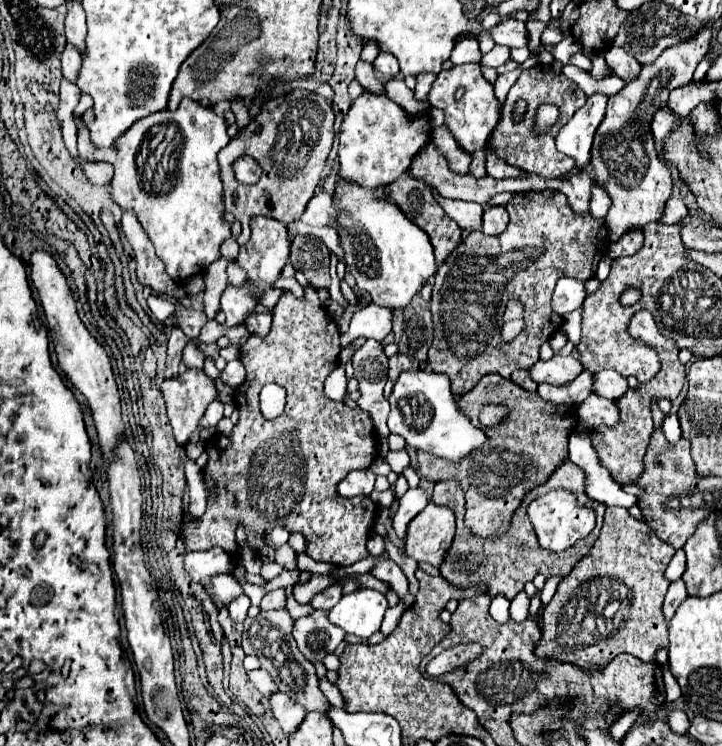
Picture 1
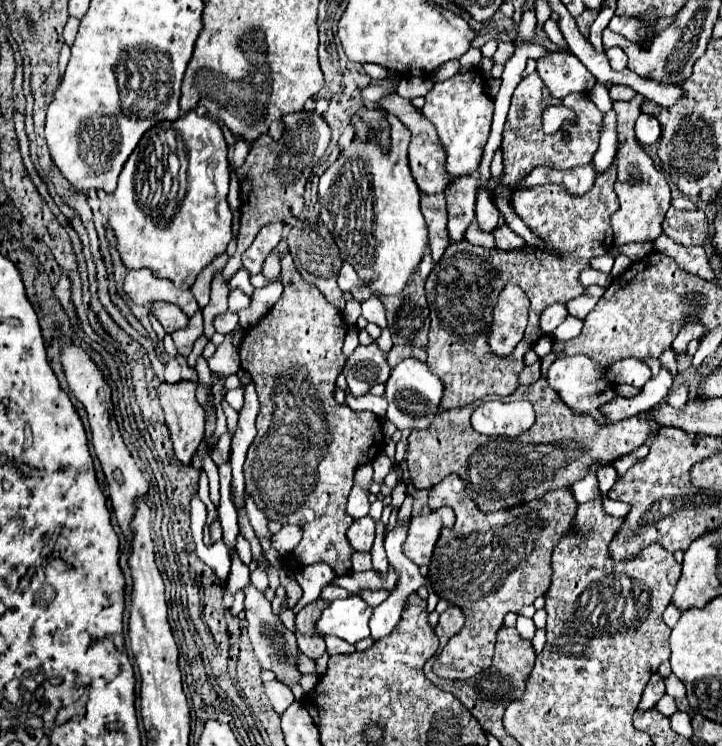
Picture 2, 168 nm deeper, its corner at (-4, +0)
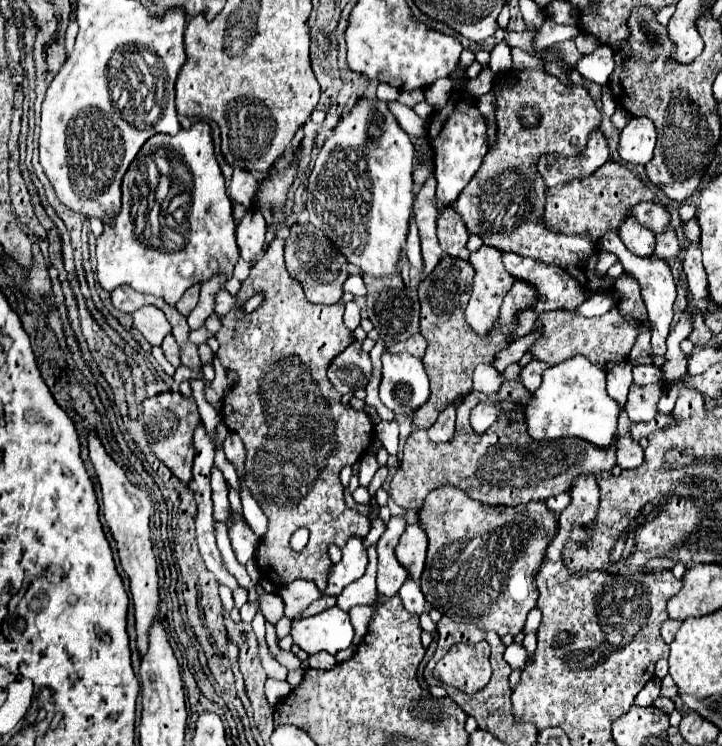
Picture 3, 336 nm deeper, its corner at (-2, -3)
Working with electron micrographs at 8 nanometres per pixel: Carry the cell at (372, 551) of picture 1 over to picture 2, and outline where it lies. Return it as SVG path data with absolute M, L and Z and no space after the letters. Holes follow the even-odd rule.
M356 551L352 555L352 571L368 571L372 569L372 555L366 551Z

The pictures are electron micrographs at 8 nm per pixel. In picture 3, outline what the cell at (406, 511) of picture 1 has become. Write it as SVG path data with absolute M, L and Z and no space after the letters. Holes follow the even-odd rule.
M406 580L406 582L402 584L402 590L400 590L398 594L400 594L400 598L402 598L404 608L406 608L410 614L422 616L422 614L426 612L424 594L422 594L420 586L418 586L414 580Z

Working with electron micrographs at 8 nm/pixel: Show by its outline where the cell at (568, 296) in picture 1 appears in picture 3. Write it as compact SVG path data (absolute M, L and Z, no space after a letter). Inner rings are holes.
M526 334L526 336L522 336L522 338L518 338L516 342L512 342L510 346L506 346L504 350L500 350L498 354L496 354L496 358L494 358L494 368L502 374L510 364L514 364L514 362L518 362L522 356L524 356L524 352L534 344L534 340L538 338L538 334Z

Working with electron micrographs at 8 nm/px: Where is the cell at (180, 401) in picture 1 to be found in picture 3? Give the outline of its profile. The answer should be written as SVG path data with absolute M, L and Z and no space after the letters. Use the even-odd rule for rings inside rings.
M180 392L156 394L142 402L142 416L146 422L146 434L152 454L162 464L166 464L182 484L188 484L192 480L192 460L194 460L192 436L196 426L200 424L200 414L194 398L184 398Z

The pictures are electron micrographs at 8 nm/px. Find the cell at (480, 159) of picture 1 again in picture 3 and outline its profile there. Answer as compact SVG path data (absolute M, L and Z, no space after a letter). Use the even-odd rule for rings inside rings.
M516 70L516 72L506 72L496 78L496 144L488 150L488 154L482 160L480 170L474 174L474 178L468 182L466 190L456 200L456 212L466 224L470 234L478 234L486 246L494 246L500 252L514 252L520 256L528 256L534 260L540 260L544 264L554 264L562 268L566 274L570 274L574 280L580 282L590 292L606 292L614 288L614 278L608 274L598 274L596 272L596 262L598 262L598 252L596 246L592 244L586 234L558 234L552 230L546 230L544 226L544 180L538 174L538 160L546 152L556 152L556 154L580 154L586 148L588 136L594 128L600 126L600 112L594 106L594 100L582 86L568 88L564 86L558 78L546 74L544 70ZM522 104L534 104L540 108L542 120L540 126L536 128L522 128L518 120L518 108ZM572 138L578 138L580 144L572 144Z

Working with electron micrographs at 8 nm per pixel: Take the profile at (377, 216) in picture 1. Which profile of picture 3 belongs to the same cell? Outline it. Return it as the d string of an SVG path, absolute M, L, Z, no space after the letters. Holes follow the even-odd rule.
M360 98L344 112L338 126L334 128L334 134L324 142L308 176L306 210L310 214L310 224L326 232L348 262L374 276L392 274L398 264L400 250L406 244L408 218L414 202L412 160L414 144L410 136L400 128L394 114L388 110L388 102L382 102L378 98Z

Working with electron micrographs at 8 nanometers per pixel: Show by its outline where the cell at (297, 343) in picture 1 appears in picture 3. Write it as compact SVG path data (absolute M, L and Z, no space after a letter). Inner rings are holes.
M274 238L266 248L264 256L252 266L250 276L242 282L242 288L236 294L262 294L262 304L250 314L242 314L238 308L234 308L220 318L222 328L216 332L220 348L216 356L224 368L230 368L238 374L238 384L234 384L224 396L220 412L222 422L228 426L228 430L234 430L242 438L248 450L246 486L268 518L268 530L258 544L260 570L276 586L286 586L302 578L314 582L324 594L326 576L332 566L326 554L328 544L336 544L338 548L342 548L346 546L350 536L358 534L358 538L366 538L366 534L370 532L370 520L358 510L346 506L344 488L338 476L344 466L360 460L366 446L372 442L374 428L364 412L356 412L354 408L340 402L340 392L330 384L326 376L332 358L354 342L352 330L346 328L346 324L342 322L344 302L336 302L330 306L310 304L304 296L302 286L294 278L290 278L282 254L284 240ZM298 528L308 528L310 540L302 552L292 552L288 540Z

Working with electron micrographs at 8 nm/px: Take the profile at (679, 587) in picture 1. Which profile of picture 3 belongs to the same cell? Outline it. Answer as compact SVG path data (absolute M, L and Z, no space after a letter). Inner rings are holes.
M666 620L666 622L662 624L662 638L664 638L666 644L670 644L670 642L674 640L678 628L680 628L680 622L676 622L676 620Z

